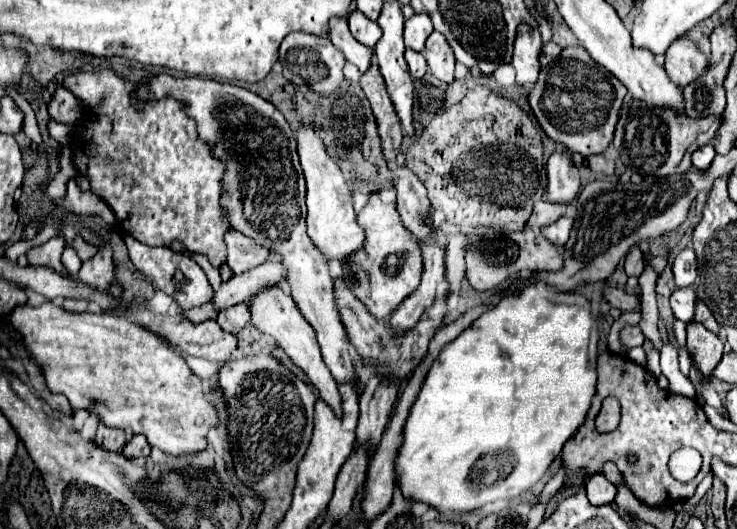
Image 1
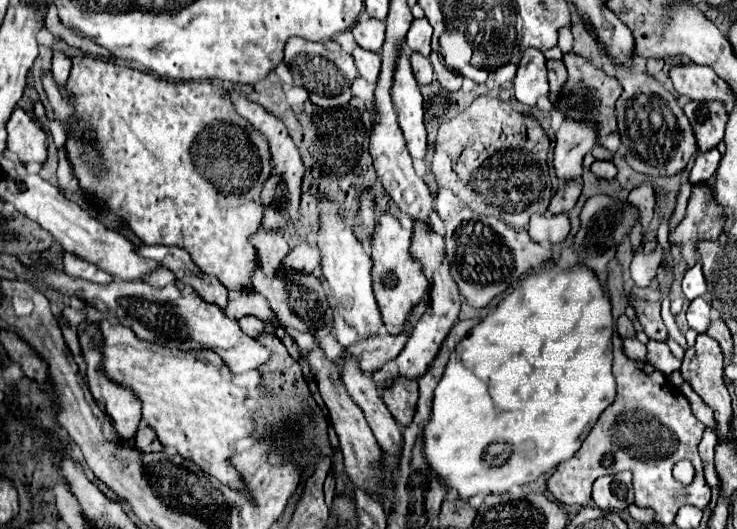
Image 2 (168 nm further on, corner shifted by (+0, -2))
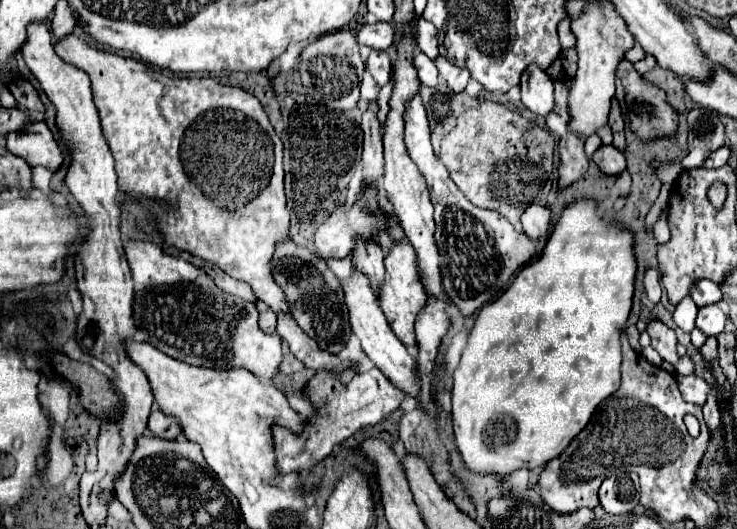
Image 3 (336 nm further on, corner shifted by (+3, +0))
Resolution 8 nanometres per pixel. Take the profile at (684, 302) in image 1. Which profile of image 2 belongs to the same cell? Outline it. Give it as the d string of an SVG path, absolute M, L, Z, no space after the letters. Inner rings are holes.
M698 297L696 301L690 303L686 317L688 317L688 325L690 325L694 331L706 333L710 321L712 321L712 319L710 319L710 301L704 299L704 297Z

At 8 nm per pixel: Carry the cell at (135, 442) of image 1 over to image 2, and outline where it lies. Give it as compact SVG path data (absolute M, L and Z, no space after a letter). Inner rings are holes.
M146 423L140 425L140 429L138 429L138 433L136 433L134 445L136 445L136 449L144 449L144 451L148 451L148 453L154 453L154 451L164 449L162 443L158 441L154 429L152 429L150 425L146 425Z

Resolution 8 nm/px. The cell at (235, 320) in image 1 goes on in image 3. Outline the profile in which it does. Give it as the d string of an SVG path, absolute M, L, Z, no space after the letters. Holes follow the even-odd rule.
M255 301L255 307L259 311L259 327L261 327L261 331L271 335L275 331L275 323L277 323L275 311L271 311L263 301Z

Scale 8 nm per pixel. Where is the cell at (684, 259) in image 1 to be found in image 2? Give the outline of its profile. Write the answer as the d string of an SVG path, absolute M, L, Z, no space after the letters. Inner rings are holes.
M696 263L692 269L686 271L684 281L682 281L682 291L684 291L688 301L694 301L696 297L702 297L708 291L700 263Z

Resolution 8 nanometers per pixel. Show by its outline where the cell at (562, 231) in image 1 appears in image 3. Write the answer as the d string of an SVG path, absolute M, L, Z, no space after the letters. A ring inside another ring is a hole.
M531 205L521 215L521 223L523 223L525 235L531 241L537 241L539 237L547 235L547 231L549 231L549 225L551 225L551 209L549 207L541 207L541 205Z

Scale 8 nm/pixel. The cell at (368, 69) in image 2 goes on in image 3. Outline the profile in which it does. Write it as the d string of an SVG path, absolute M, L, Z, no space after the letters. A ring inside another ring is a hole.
M371 51L367 61L365 61L367 71L371 73L371 77L375 79L375 83L379 87L383 87L389 81L389 73L391 73L391 57L385 51Z

